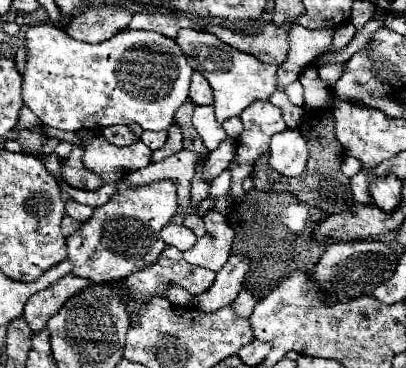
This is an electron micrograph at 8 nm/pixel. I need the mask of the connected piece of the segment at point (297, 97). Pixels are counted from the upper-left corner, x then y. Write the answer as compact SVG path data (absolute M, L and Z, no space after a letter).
M295 80L291 86L289 86L289 100L299 106L299 108L305 108L305 100L303 100L303 86L299 80Z

